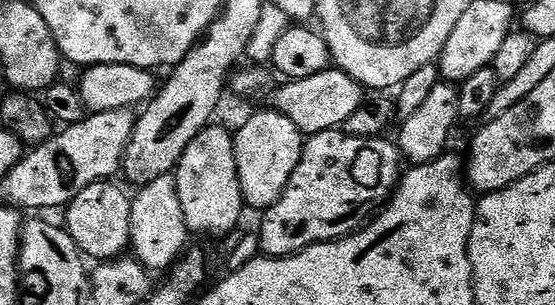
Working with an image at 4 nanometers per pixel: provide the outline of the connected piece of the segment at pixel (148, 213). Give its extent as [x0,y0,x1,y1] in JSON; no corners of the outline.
[130,174,190,272]

